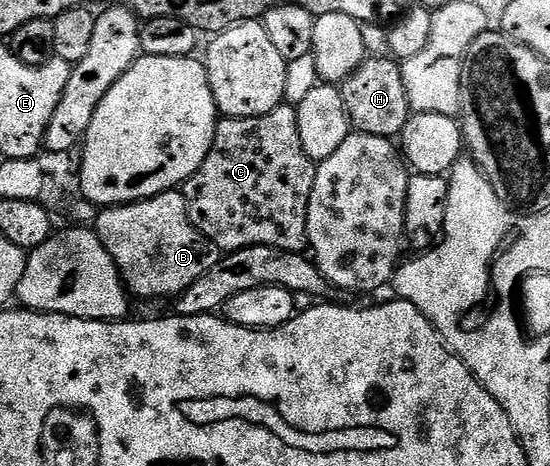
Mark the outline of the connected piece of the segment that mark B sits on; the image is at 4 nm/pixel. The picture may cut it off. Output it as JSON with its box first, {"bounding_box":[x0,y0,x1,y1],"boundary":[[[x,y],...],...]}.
{"bounding_box":[96,189,223,299],"boundary":[[[177,189],[166,190],[154,198],[145,198],[142,202],[129,202],[126,206],[112,206],[101,211],[96,225],[98,238],[108,248],[112,260],[122,277],[122,283],[135,299],[138,298],[171,298],[177,299],[200,276],[204,276],[223,258],[223,251],[219,250],[208,236],[204,236],[192,224],[188,216],[186,198]]]}

